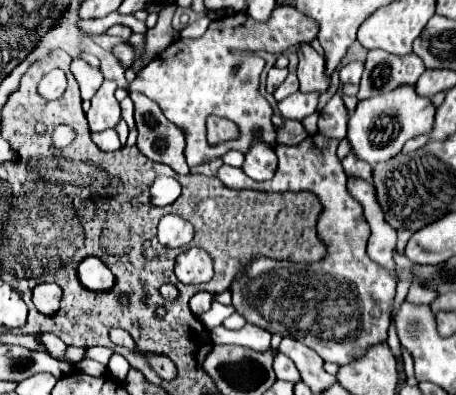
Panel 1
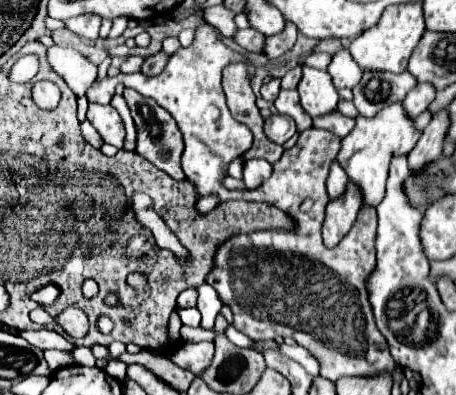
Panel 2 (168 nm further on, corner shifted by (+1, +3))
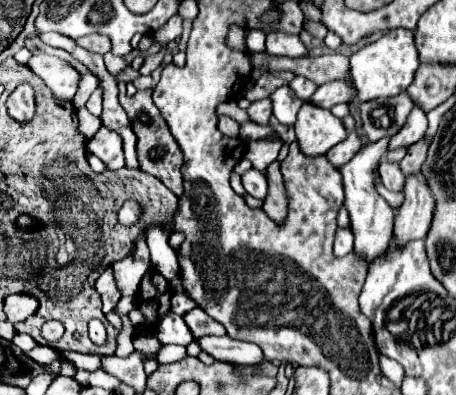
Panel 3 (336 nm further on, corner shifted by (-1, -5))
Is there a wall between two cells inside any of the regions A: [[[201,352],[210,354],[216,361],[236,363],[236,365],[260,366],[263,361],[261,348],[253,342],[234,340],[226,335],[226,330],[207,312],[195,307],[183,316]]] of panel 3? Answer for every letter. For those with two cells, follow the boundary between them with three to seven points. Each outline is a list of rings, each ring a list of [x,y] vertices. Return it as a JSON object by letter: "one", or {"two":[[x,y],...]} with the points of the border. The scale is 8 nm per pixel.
{"A":{"two":[[225,335],[206,334],[196,340]]}}

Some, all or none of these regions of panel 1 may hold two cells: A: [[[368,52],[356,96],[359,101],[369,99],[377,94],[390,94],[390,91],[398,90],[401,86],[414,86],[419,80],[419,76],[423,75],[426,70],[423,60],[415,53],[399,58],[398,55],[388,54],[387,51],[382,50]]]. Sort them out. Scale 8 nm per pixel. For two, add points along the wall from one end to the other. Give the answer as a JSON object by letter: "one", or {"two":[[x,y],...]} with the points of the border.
{"A":"one"}

